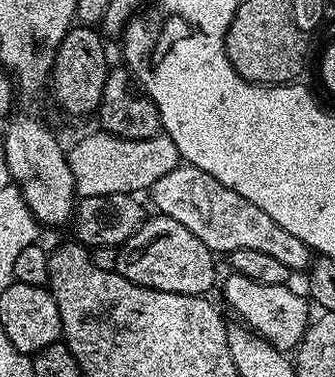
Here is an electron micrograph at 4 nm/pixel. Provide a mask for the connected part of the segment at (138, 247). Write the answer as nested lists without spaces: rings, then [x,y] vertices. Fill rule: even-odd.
[[[153,214],[146,219],[127,242],[123,242],[115,252],[117,264],[115,270],[123,278],[135,282],[151,290],[163,290],[171,294],[187,294],[188,296],[205,296],[218,283],[215,253],[187,226],[175,222],[175,218],[167,218]],[[217,280],[217,281],[216,281]]]

